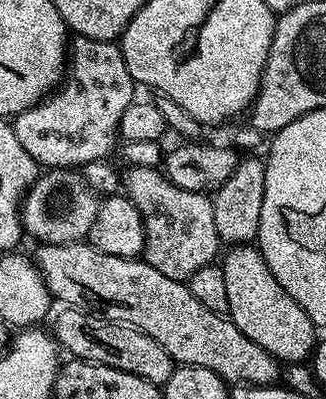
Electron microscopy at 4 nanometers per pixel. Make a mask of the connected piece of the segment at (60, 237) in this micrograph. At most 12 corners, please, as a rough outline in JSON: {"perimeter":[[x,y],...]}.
{"perimeter":[[49,168],[21,204],[38,243],[82,241],[99,196],[73,168]]}

